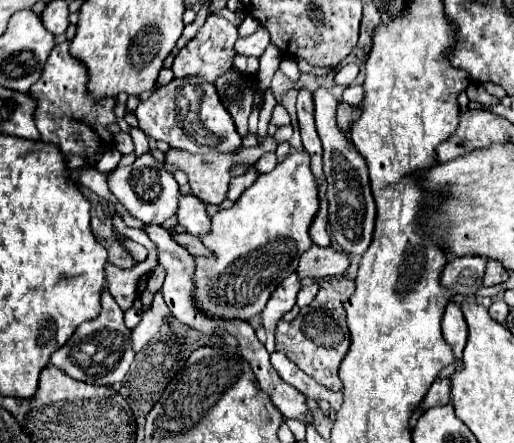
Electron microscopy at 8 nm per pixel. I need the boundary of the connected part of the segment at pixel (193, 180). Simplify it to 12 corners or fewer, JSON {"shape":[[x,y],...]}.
{"shape":[[274,136],[236,154],[168,150],[166,162],[186,172],[204,204],[226,200],[230,166],[254,164],[276,150]]}

